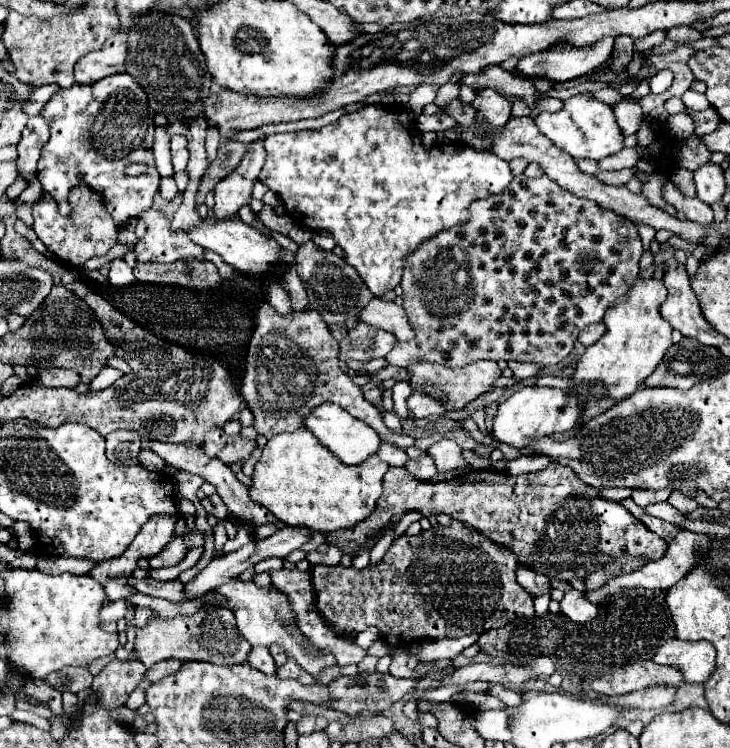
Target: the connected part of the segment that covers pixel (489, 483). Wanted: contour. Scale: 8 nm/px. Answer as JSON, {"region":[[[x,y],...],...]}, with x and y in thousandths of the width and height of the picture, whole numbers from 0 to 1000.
{"region":[[[753,619],[753,624],[715,638],[699,638],[674,627],[649,627],[627,635],[622,643],[575,643],[556,627],[534,624],[526,635],[526,659],[518,680],[488,705],[447,715],[447,726],[496,731],[518,710],[526,710],[537,699],[537,691],[551,691],[556,683],[575,683],[578,691],[611,686],[701,737],[710,753],[723,761],[767,777],[803,771],[836,753],[836,747],[901,750],[915,737],[915,726],[888,710],[860,680],[825,667],[814,651],[797,646],[781,624],[767,619]]]}

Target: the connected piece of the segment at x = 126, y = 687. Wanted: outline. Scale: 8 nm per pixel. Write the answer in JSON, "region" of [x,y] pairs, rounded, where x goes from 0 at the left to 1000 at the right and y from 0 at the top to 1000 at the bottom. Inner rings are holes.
{"region":[[[162,884],[148,886],[126,913],[126,924],[134,932],[134,943],[145,948],[167,945],[175,929],[195,910],[200,892],[192,884]]]}

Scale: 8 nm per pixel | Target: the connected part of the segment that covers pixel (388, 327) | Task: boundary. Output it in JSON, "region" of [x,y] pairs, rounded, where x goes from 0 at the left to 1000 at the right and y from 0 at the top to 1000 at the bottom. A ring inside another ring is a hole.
{"region":[[[515,397],[493,418],[493,429],[504,432],[510,437],[521,437],[526,443],[540,445],[545,459],[556,459],[556,456],[567,453],[567,440],[562,437],[553,413],[548,408],[542,408],[542,405],[523,402],[523,400]]]}

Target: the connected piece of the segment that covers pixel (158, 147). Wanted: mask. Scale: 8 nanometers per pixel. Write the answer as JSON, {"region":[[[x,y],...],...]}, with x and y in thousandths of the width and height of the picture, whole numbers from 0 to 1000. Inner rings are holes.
{"region":[[[214,170],[208,202],[211,202],[216,231],[222,237],[236,237],[238,226],[236,226],[236,218],[233,218],[233,180],[227,178],[227,170]]]}

